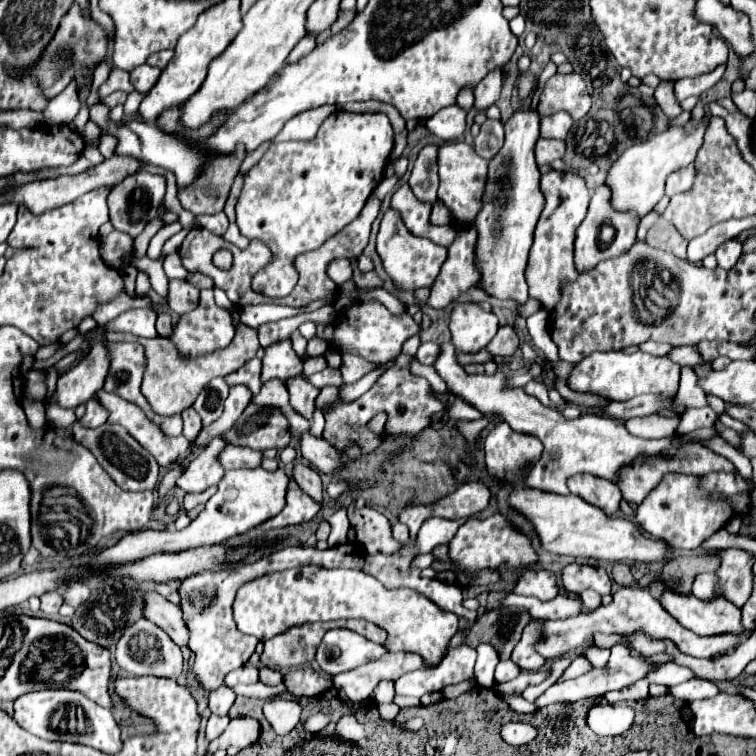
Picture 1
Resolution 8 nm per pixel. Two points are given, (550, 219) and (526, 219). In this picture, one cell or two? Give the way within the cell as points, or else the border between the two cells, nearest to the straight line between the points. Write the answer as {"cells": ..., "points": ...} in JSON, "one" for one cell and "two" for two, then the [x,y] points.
{"cells":"two","points":[[530,299],[525,272],[534,240],[534,231],[542,209],[545,207],[545,195],[542,195],[541,190],[542,175]]}

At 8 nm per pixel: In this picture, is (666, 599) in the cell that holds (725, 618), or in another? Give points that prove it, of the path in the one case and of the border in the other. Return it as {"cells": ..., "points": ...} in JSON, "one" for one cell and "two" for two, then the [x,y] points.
{"cells":"one","points":[[704,622]]}

